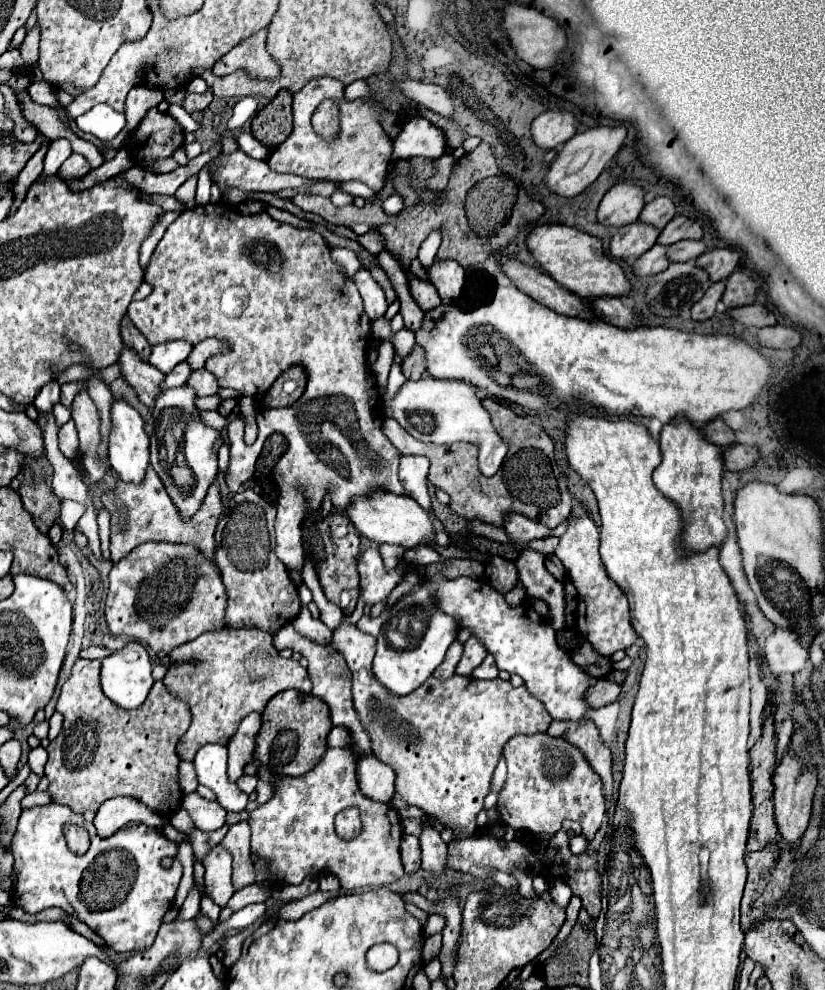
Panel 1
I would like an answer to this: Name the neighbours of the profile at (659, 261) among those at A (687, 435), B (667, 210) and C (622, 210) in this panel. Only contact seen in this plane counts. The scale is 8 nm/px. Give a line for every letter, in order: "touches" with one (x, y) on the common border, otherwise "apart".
A: apart
B: apart
C: apart

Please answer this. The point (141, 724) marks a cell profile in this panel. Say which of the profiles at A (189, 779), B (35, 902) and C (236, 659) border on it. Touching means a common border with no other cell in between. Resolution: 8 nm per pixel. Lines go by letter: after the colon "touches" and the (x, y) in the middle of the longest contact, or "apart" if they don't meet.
A: touches (178, 779)
B: touches (67, 807)
C: touches (190, 714)

